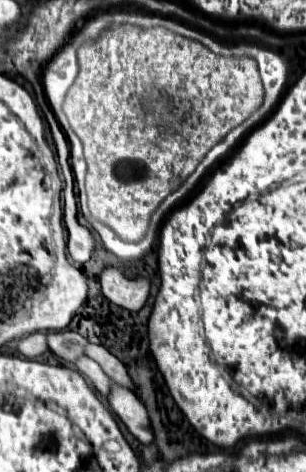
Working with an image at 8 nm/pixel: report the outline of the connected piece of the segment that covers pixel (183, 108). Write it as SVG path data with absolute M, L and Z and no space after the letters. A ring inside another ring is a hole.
M112 25L106 31L102 31L100 37L96 37L94 41L84 43L80 47L78 65L80 65L80 73L70 83L70 87L68 87L64 99L62 99L62 105L60 105L66 121L60 121L60 115L56 115L56 113L54 115L70 145L70 163L79 191L80 211L82 213L82 209L88 209L94 215L94 219L108 225L120 239L130 241L130 243L142 241L142 237L146 235L146 231L150 227L150 217L158 209L160 201L164 201L174 189L178 189L178 185L182 185L182 181L190 173L194 173L194 169L198 167L202 157L218 141L222 141L234 127L242 125L242 121L246 121L264 101L264 89L262 89L258 65L252 61L252 57L246 57L246 55L242 55L242 57L218 57L216 53L210 53L210 49L206 49L200 41L182 37L182 35L178 35L178 33L174 33L166 27L142 29L138 25Z

